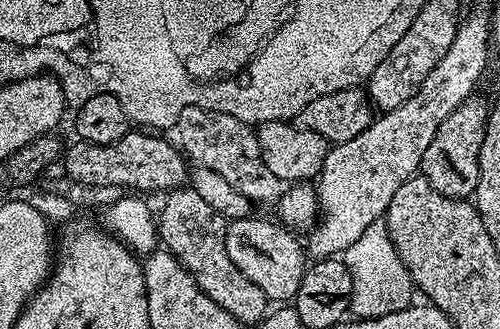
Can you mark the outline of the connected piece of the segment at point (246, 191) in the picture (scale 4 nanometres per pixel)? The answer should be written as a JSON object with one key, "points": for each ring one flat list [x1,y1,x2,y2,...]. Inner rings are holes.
{"points":[[188,106,183,108,179,116,175,133,178,138,176,141,190,163,195,162,198,167,205,167,223,176,250,203,273,204,281,197,283,183,277,179,275,172,267,168,267,164,263,164,257,132,250,123,235,120,235,116,227,116,225,112,208,110,202,106]]}

